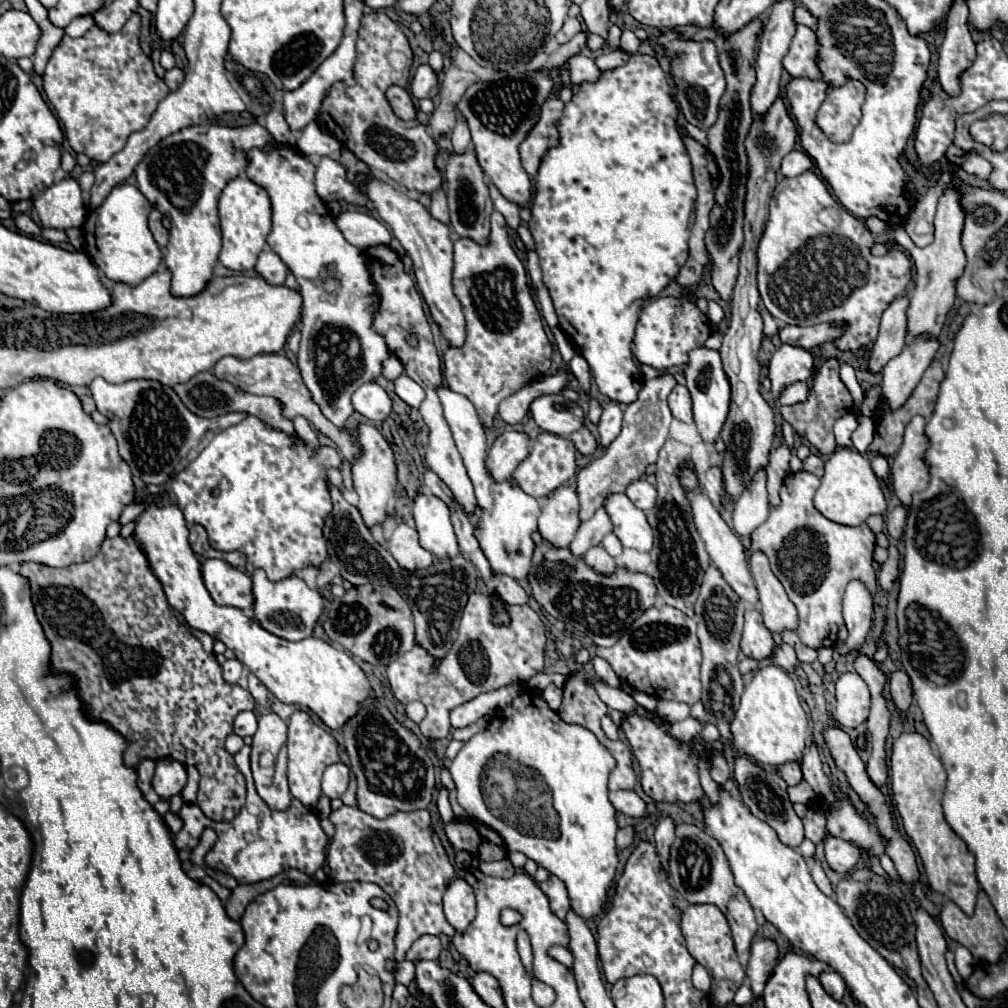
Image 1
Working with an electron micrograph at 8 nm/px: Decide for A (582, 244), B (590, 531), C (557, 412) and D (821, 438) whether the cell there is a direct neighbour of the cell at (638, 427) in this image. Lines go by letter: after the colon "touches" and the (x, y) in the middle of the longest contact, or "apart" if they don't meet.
A: touches (637, 395)
B: touches (591, 516)
C: apart
D: apart

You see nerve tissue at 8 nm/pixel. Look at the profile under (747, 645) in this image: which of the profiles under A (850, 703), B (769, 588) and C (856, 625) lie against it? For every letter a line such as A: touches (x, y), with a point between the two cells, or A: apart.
A: apart
B: touches (764, 621)
C: apart

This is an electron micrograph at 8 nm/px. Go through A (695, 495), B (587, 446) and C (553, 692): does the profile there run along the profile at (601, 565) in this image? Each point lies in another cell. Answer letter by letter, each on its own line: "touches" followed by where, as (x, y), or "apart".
A: apart
B: apart
C: apart

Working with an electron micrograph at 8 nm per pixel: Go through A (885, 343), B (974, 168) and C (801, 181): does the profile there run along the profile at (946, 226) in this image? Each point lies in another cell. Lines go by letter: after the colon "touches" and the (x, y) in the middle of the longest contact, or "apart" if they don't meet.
A: touches (906, 316)
B: apart
C: touches (912, 266)

